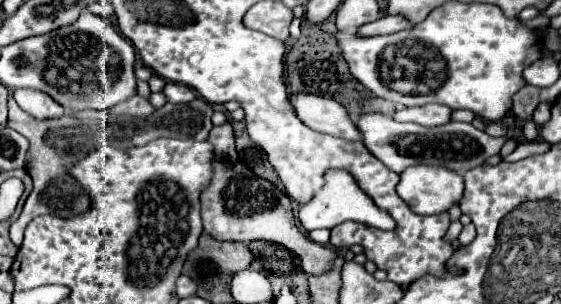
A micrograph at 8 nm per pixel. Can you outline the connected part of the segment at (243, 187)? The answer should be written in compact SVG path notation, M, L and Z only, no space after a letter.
M229 123L213 127L209 133L209 141L215 145L217 165L211 185L201 193L201 217L205 233L215 237L217 241L279 243L301 257L301 267L307 275L327 273L337 253L331 247L307 239L307 235L301 229L301 223L295 217L293 201L289 199L289 195L283 189L275 187L273 183L257 177L247 165L239 161L239 155L235 151L233 127Z

